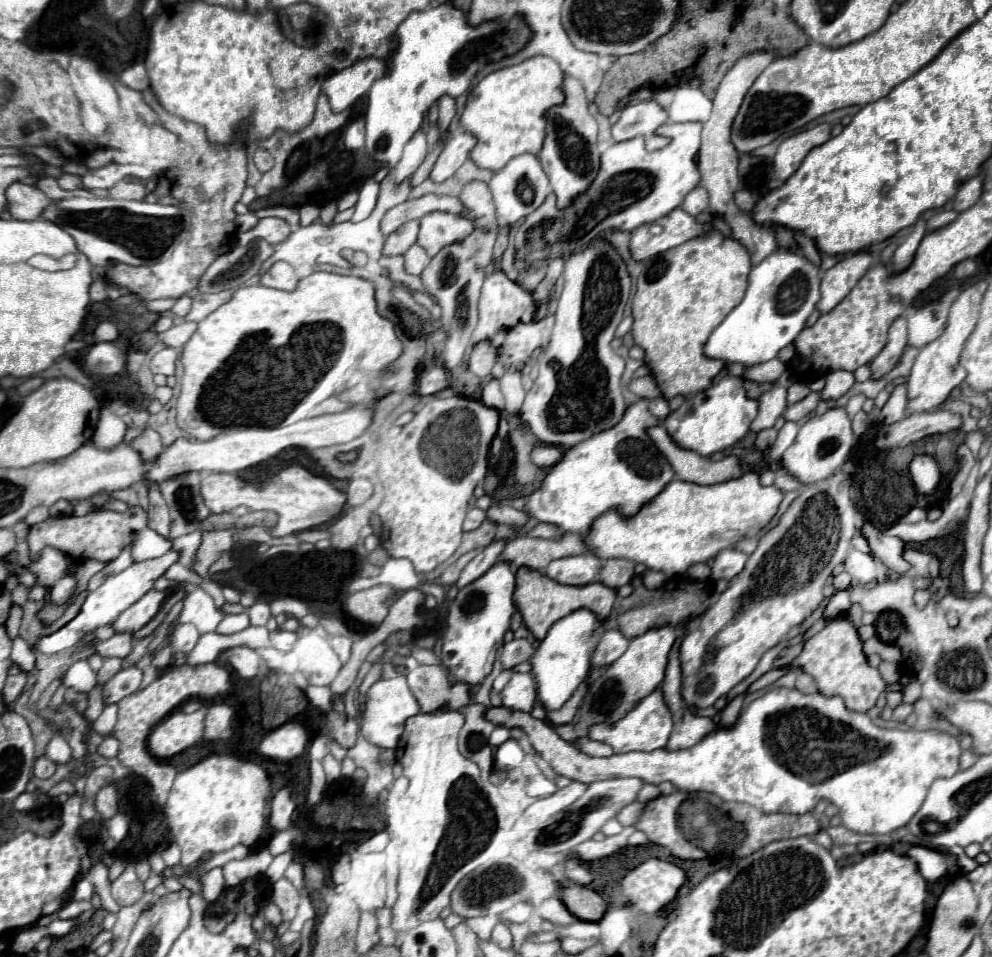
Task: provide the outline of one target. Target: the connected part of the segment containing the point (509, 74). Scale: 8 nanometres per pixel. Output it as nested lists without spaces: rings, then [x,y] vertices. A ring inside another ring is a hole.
[[[531,56],[515,66],[487,74],[469,92],[461,114],[461,126],[477,138],[477,144],[471,150],[471,160],[479,168],[501,170],[505,162],[519,154],[537,154],[545,138],[543,112],[549,106],[561,104],[565,98],[561,94],[561,78],[563,70],[547,56]]]

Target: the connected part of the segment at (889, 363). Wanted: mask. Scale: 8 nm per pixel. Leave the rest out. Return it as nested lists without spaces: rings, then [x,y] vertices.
[[[901,316],[901,318],[897,318],[891,324],[885,348],[871,362],[871,378],[879,380],[883,374],[887,374],[889,370],[893,370],[899,364],[905,346],[907,346],[907,318]]]

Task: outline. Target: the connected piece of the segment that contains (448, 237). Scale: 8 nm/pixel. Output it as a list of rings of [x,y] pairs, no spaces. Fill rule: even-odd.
[[[429,212],[421,218],[419,226],[419,238],[417,244],[427,250],[429,256],[437,254],[441,246],[447,246],[449,242],[457,242],[465,238],[473,230],[473,224],[461,216],[449,214],[449,212]]]

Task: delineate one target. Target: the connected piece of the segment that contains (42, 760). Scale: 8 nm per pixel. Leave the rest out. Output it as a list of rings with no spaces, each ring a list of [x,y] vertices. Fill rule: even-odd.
[[[39,756],[35,760],[35,768],[33,768],[35,778],[49,778],[53,776],[53,772],[55,772],[55,762],[51,762],[47,756]]]

